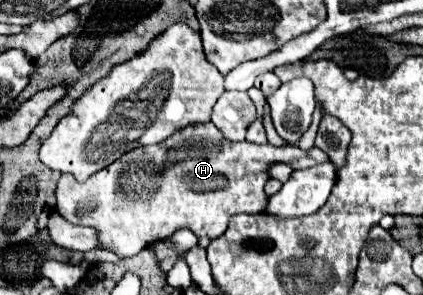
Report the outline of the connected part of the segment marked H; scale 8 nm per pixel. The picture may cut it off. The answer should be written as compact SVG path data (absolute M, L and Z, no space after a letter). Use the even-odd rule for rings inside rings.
M213 122L193 124L193 126L179 130L179 162L177 162L177 150L175 150L175 164L169 162L169 166L165 166L165 170L161 174L157 174L159 188L155 192L151 192L143 198L131 190L131 196L127 196L123 186L119 186L121 160L117 160L111 166L93 174L83 184L75 182L75 178L71 178L71 174L63 174L57 184L57 212L71 224L83 224L83 226L97 228L99 238L107 250L111 250L113 254L117 254L121 258L129 258L129 256L139 254L153 240L155 242L165 240L181 228L191 230L197 238L203 238L203 236L217 238L219 234L223 234L227 230L231 216L241 214L241 212L245 212L245 214L263 212L267 206L267 200L269 200L263 186L271 178L269 168L279 162L289 164L291 168L311 168L311 166L327 162L327 154L323 154L319 148L311 148L309 152L305 152L299 146L277 148L271 144L263 144L263 146L251 144L247 140L231 142L223 136L223 132Z

